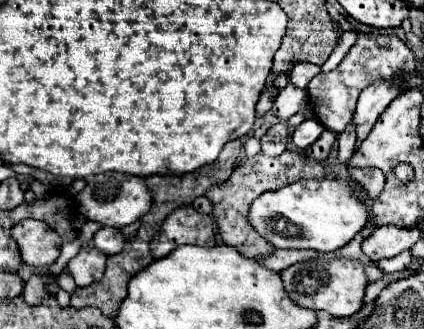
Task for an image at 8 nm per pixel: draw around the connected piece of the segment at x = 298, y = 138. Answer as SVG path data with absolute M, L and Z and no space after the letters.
M308 119L304 123L300 123L296 129L294 129L294 135L292 135L292 143L298 147L298 149L308 149L318 137L320 133L324 131L324 125L316 119Z

